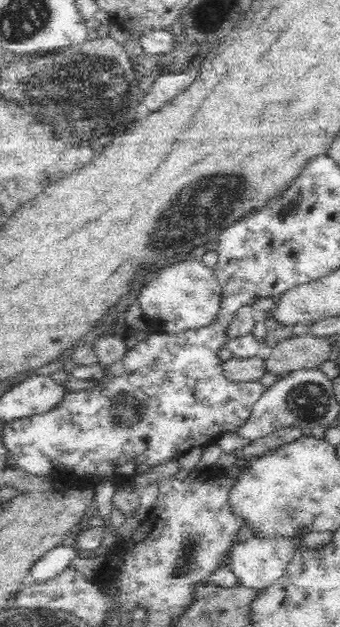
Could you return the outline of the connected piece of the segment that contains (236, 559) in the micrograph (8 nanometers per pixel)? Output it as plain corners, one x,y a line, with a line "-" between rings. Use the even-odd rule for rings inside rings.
275,535
274,538
259,538
257,540
253,536
245,542
235,544
228,554
230,556
228,566
236,573
238,584
250,588
266,589
286,574
285,570
288,568
296,549
295,538

